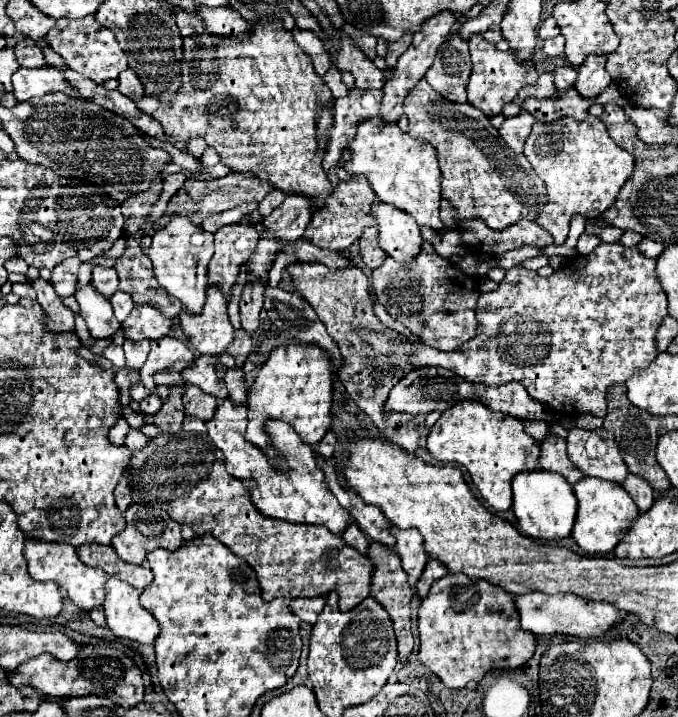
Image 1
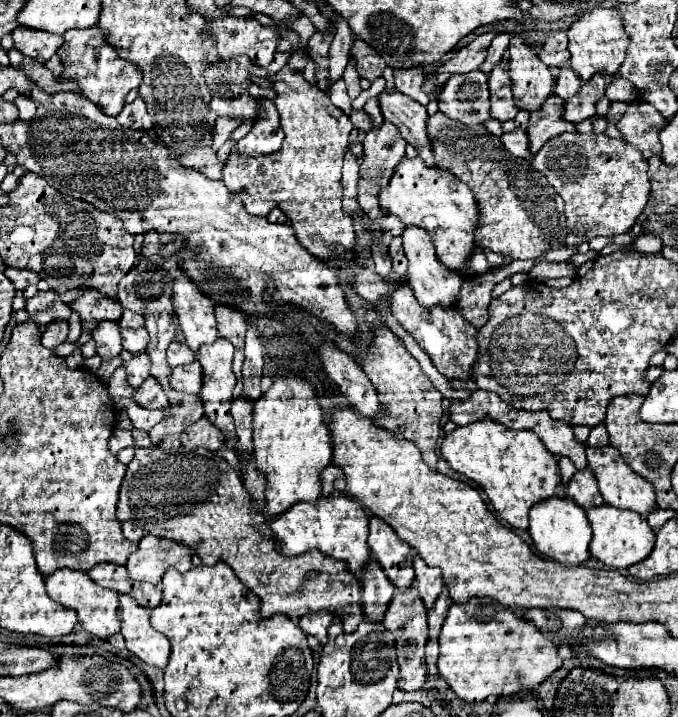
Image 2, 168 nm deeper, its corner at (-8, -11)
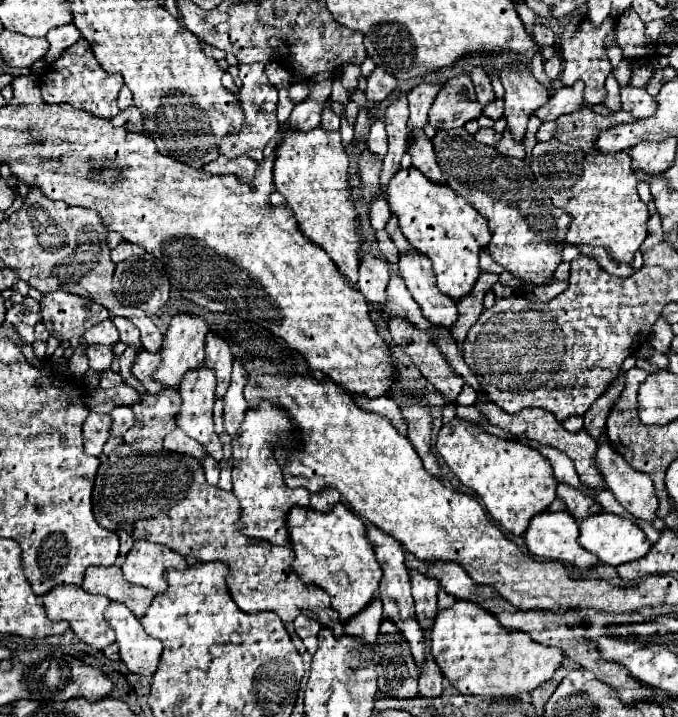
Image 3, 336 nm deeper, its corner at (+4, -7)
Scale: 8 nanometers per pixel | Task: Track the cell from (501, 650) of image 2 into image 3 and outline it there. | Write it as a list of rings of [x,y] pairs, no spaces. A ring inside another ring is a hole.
[[[456,600],[452,608],[440,610],[430,640],[432,656],[444,678],[464,696],[516,698],[524,692],[532,692],[544,680],[550,680],[564,660],[560,648],[542,646],[526,632],[506,630],[492,612],[472,604],[470,600]]]

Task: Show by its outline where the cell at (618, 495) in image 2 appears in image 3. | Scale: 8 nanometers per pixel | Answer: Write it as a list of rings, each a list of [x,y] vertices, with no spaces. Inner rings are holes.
[[[608,442],[598,444],[596,468],[604,476],[608,490],[616,500],[636,518],[652,522],[656,518],[658,498],[654,494],[652,480],[634,470],[620,454],[616,454]]]

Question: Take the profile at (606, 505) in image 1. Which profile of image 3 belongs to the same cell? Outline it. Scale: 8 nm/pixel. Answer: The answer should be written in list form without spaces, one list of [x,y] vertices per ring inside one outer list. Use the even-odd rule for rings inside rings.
[[[598,512],[596,516],[588,516],[580,522],[580,538],[578,538],[580,546],[584,546],[588,552],[596,554],[600,562],[604,564],[612,564],[612,566],[620,566],[624,562],[632,562],[642,558],[648,550],[650,550],[650,542],[646,538],[646,534],[628,518],[622,518],[618,514],[612,512]]]

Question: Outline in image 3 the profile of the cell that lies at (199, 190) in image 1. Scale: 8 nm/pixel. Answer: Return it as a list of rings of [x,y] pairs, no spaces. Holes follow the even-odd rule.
[[[122,240],[114,250],[112,250],[112,262],[122,262],[122,260],[128,260],[128,258],[134,258],[138,254],[144,254],[144,250],[136,244],[128,244],[126,240]]]

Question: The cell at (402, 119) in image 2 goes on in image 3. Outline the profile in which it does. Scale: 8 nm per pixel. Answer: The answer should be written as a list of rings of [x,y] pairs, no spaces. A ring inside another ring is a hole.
[[[424,130],[416,132],[416,144],[408,144],[408,154],[412,156],[412,166],[418,168],[424,176],[428,176],[430,180],[436,182],[444,182],[442,172],[436,164],[436,156],[434,156],[434,148],[430,138],[424,134]]]

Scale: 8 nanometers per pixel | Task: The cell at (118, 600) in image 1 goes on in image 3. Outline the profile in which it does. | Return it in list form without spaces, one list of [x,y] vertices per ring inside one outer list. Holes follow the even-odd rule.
[[[110,602],[104,616],[116,632],[120,658],[128,670],[140,676],[152,676],[162,654],[160,640],[148,636],[140,626],[140,620],[120,602]]]

